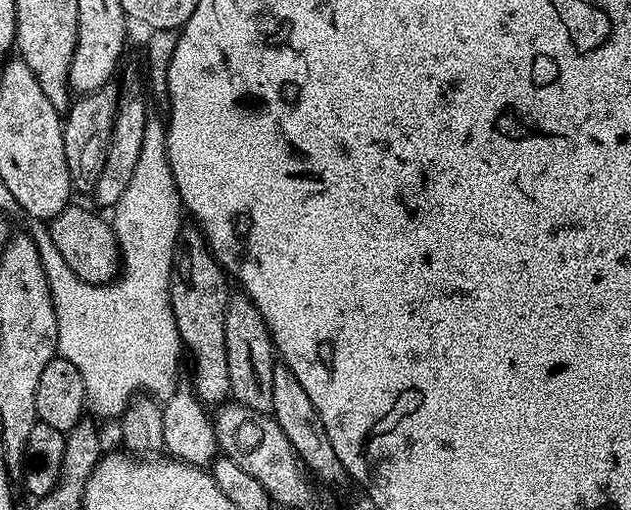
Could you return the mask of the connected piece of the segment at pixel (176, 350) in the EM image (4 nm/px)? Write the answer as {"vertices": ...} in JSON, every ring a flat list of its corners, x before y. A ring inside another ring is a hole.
{"vertices":[[150,116,147,120,147,128,143,132,143,148,139,151,139,161,135,167,135,173,131,175,131,181,127,183,127,188,123,192,123,196,119,196,117,203,111,207,111,225,117,243,121,249,121,268,116,278,111,282,106,282,104,286,96,286,87,280,79,280,79,276,75,276,75,272,71,272,71,268,65,266,62,254,55,252,53,247,46,247,42,249,39,254,39,260,43,264,43,272,49,281,49,295,53,297,53,304,57,307,57,352,60,357,71,360,71,364,75,364,75,368,79,368,79,372,83,376,83,384,85,385,85,397,87,399,87,406,90,411,98,419,113,418,113,420,120,419,125,412,125,407,133,401,135,396,152,396,158,400,169,398,179,381,177,375,177,357,182,357,183,347,181,344,181,337,177,331,175,324,175,316,171,312,171,292,169,291,169,281,171,280,171,260,173,259,173,249,177,243,177,234,181,231,183,225,183,207,181,205,181,197,175,188,175,176,171,176,171,164,167,160,167,144,165,143,165,128,166,123,161,122,156,116]]}

